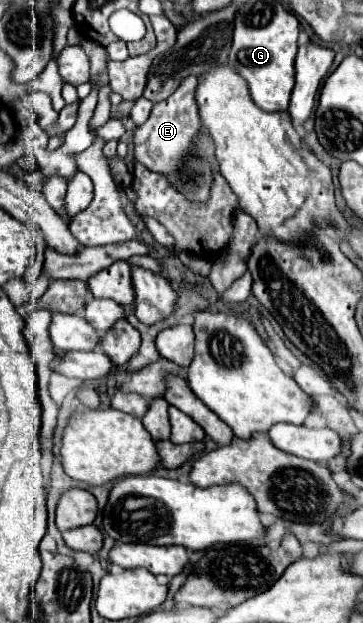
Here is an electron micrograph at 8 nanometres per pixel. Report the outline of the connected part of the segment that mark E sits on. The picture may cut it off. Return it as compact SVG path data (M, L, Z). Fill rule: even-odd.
M190 75L182 81L182 85L164 101L156 103L150 117L144 125L136 127L134 131L134 157L136 161L146 165L146 157L152 163L154 171L164 173L170 183L180 189L188 199L192 201L206 201L210 195L212 185L212 171L210 165L202 159L192 159L190 147L194 137L200 131L200 117L198 117L198 105L196 105L196 85L198 79ZM150 151L150 155L148 155Z

